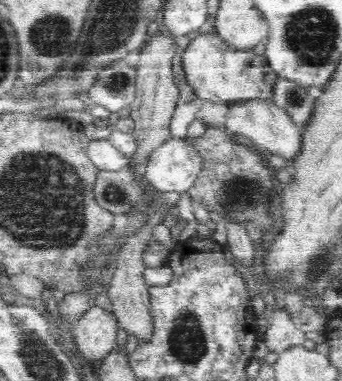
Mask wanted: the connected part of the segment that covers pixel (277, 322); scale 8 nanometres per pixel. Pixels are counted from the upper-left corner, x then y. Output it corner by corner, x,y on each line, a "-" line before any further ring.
274,312
272,322
266,327
265,338
269,351
280,354
293,345
302,345
305,340
305,333
296,329
291,316
287,312

